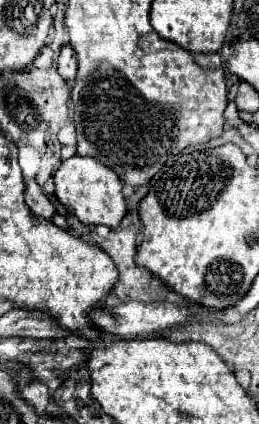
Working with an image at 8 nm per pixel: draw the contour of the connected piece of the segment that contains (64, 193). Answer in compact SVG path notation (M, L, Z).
M73 156L69 160L63 160L53 180L55 180L57 200L83 224L91 224L91 226L105 224L115 230L127 214L127 202L123 196L123 180L111 168L107 168L95 158Z

